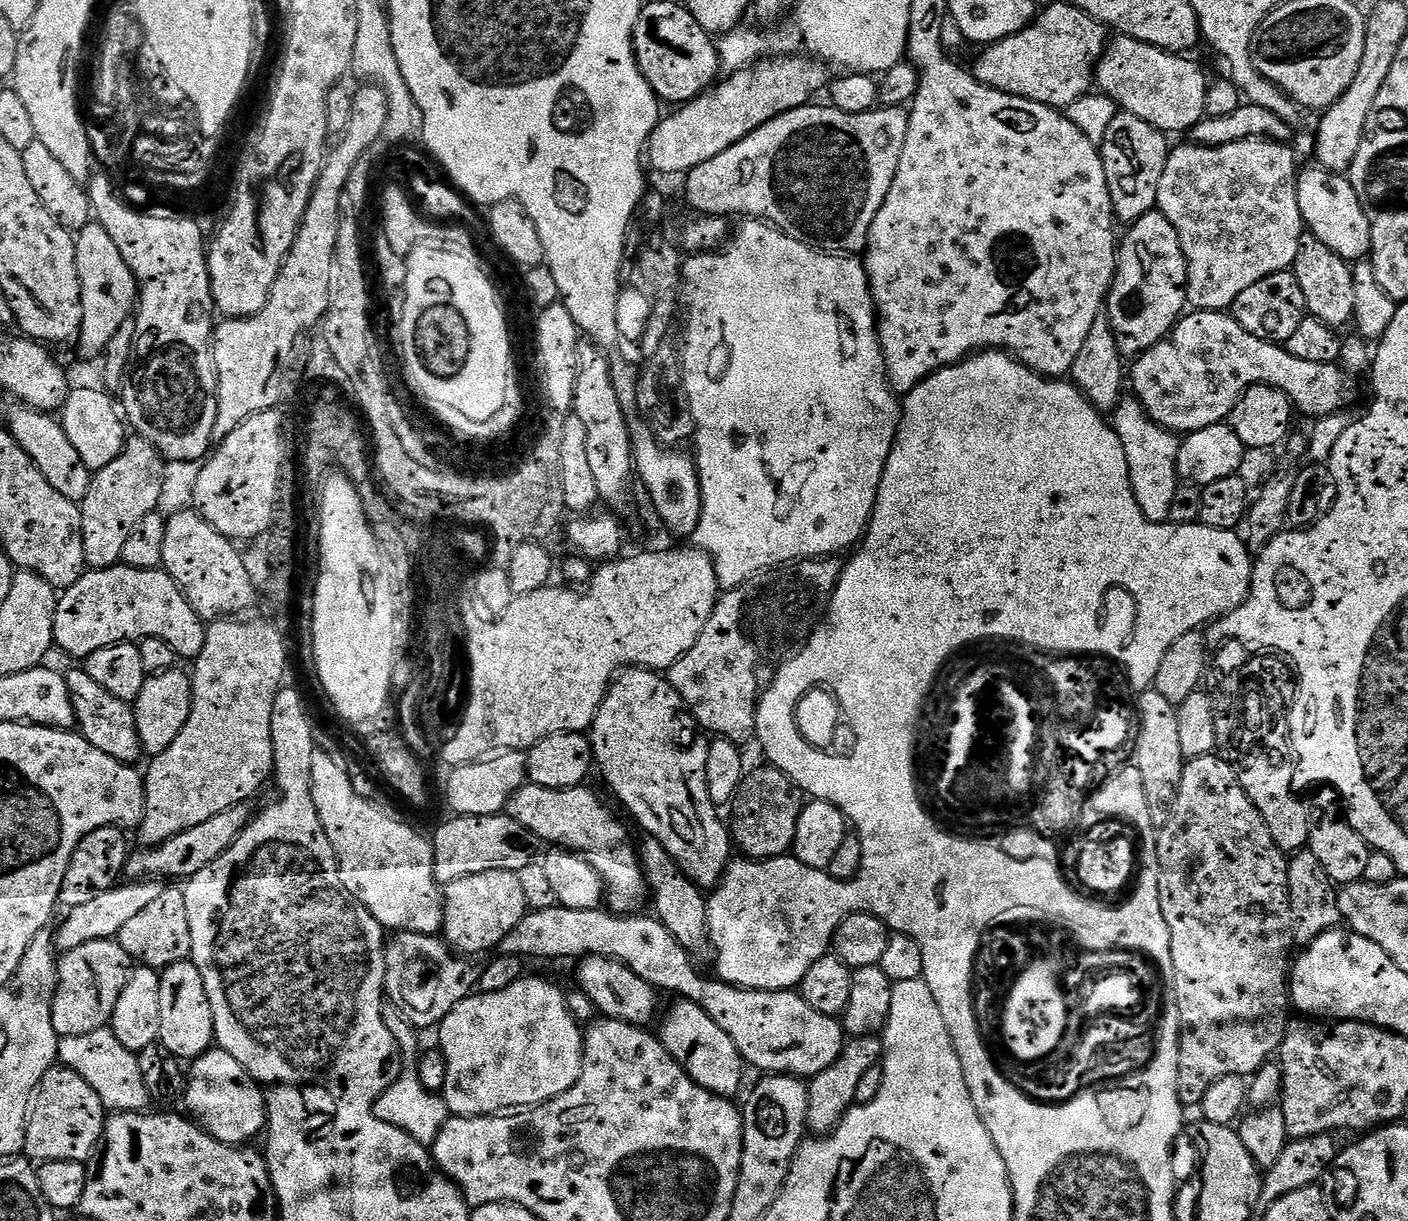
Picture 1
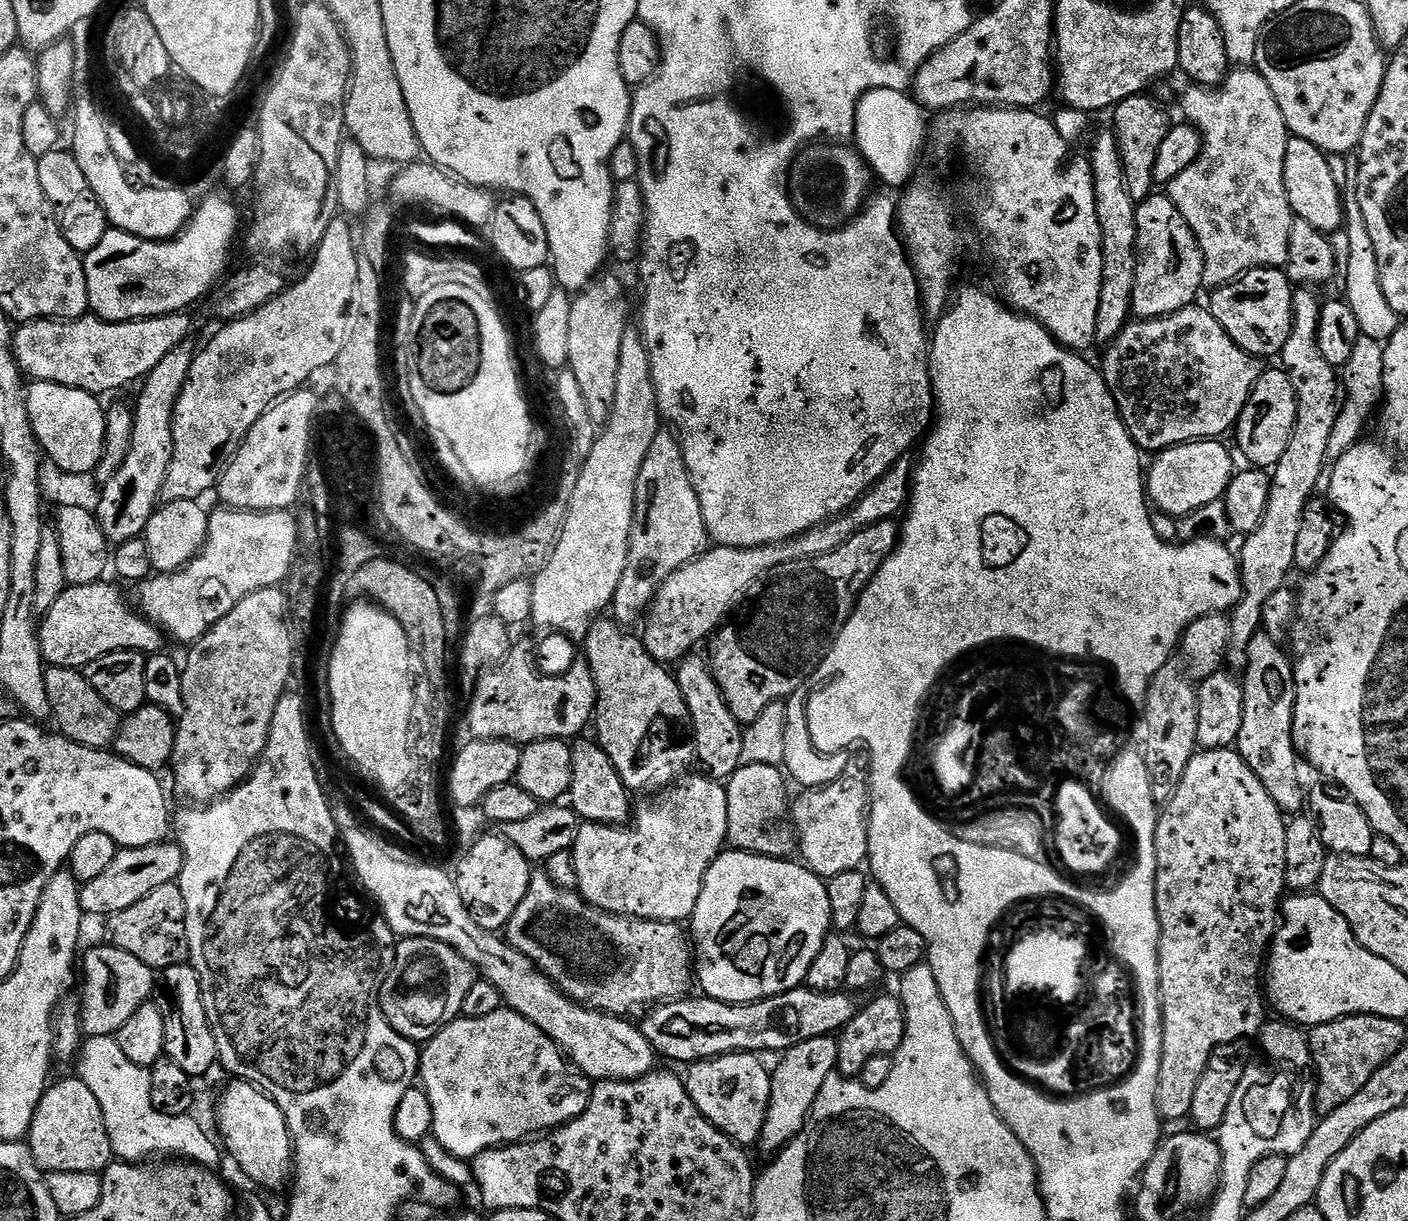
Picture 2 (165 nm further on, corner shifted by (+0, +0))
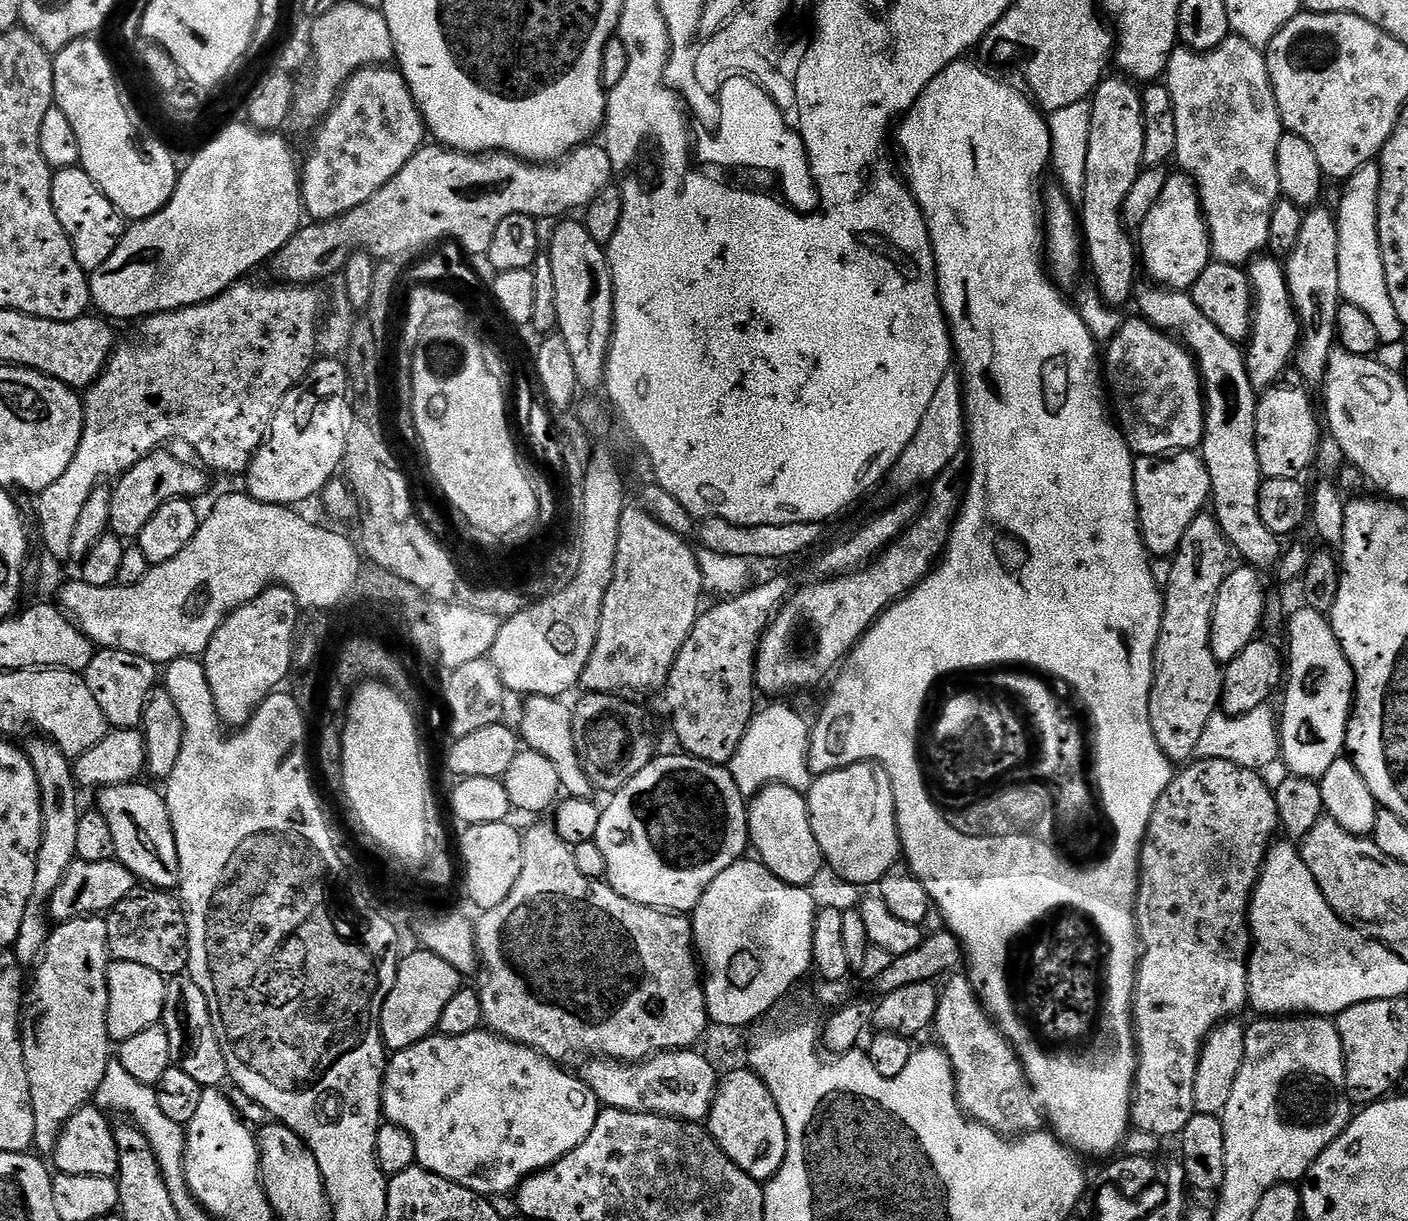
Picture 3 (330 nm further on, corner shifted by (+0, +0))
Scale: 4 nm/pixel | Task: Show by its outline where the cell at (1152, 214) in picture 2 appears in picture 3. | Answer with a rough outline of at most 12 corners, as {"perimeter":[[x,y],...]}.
{"perimeter":[[1169,175],[1140,224],[1157,285],[1191,290],[1213,263],[1200,192]]}

